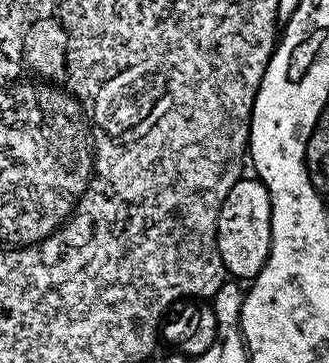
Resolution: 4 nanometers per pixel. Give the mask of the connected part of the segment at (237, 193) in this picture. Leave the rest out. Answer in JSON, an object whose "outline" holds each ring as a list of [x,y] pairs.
{"outline":[[[240,178],[229,190],[217,222],[217,246],[224,269],[240,282],[250,282],[271,253],[271,195],[258,178]]]}

